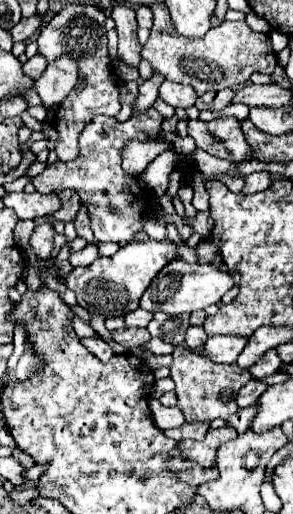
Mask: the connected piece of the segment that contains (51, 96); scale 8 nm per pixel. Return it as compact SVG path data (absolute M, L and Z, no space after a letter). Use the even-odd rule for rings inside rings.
M61 56L55 64L47 66L43 76L35 82L35 90L43 106L51 108L65 100L65 96L73 90L77 80L79 80L77 64L71 58Z

